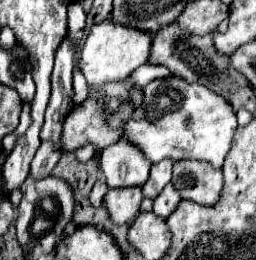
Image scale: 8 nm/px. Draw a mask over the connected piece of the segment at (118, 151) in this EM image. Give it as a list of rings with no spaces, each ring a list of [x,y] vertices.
[[[120,140],[100,152],[100,170],[108,188],[142,186],[148,178],[150,162],[126,140]]]

